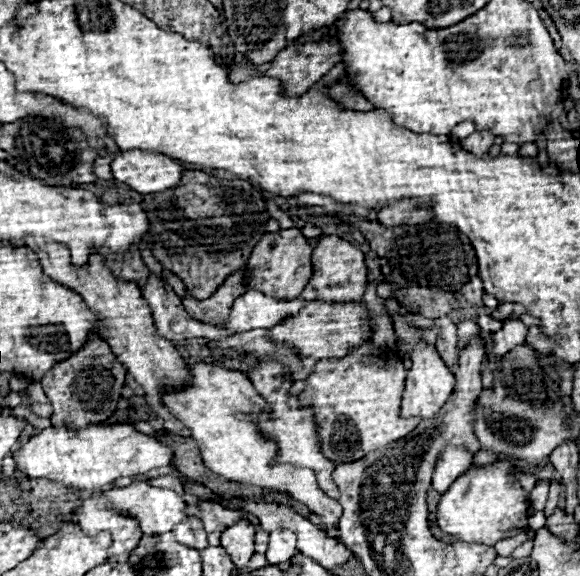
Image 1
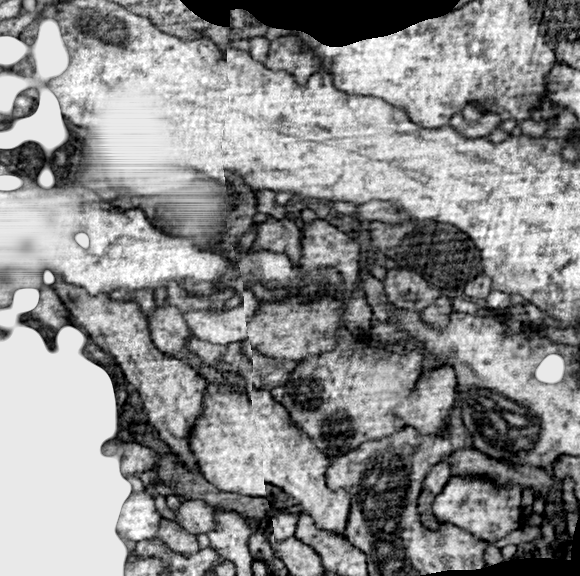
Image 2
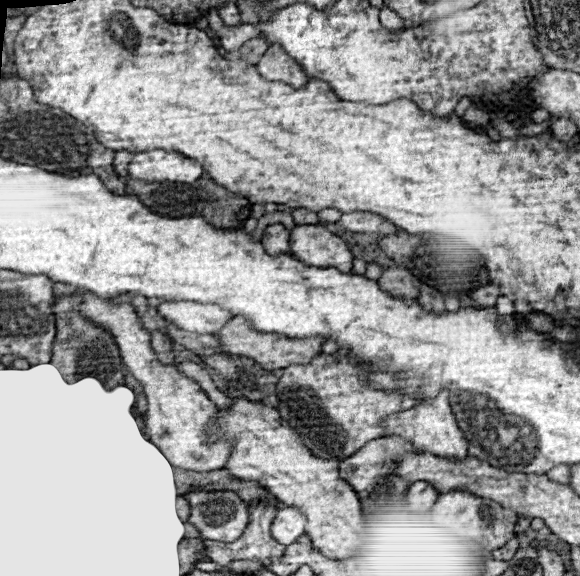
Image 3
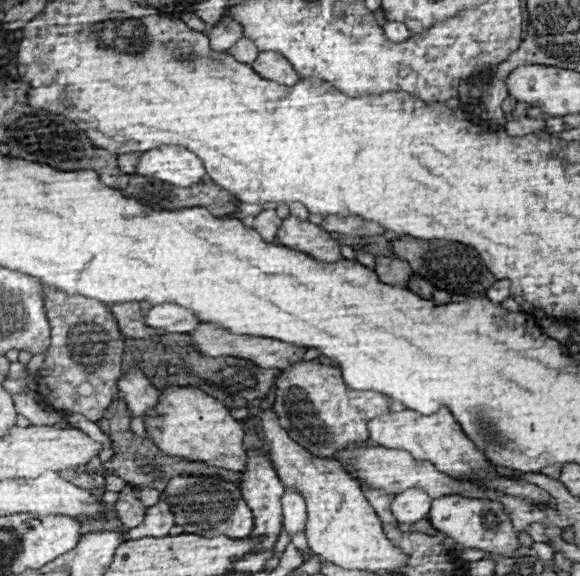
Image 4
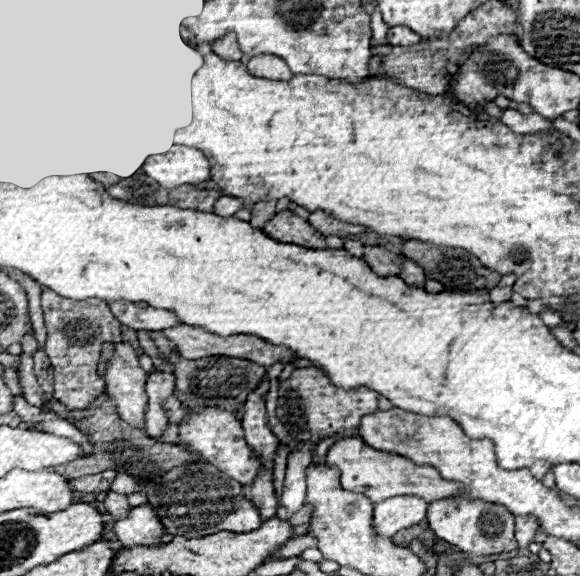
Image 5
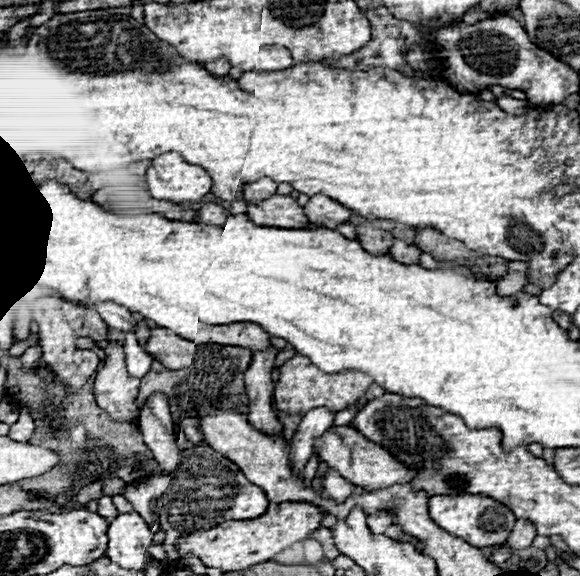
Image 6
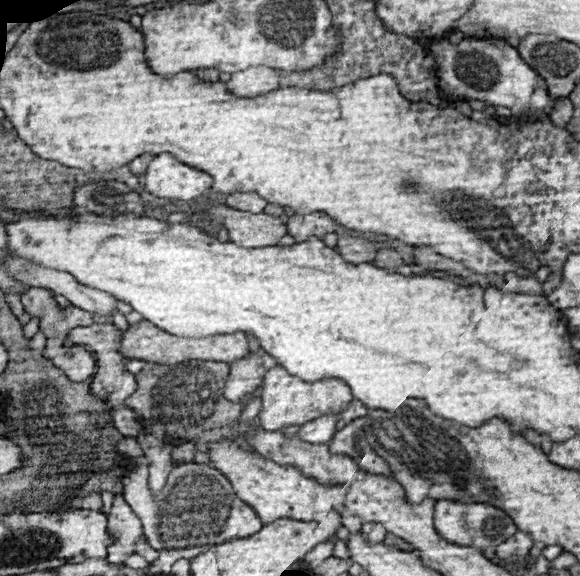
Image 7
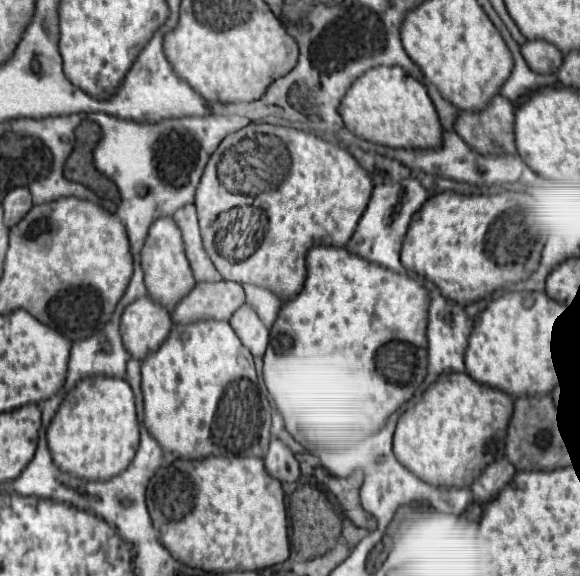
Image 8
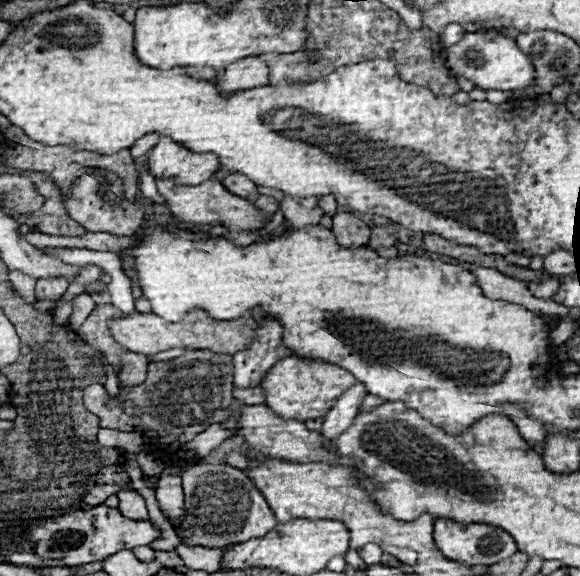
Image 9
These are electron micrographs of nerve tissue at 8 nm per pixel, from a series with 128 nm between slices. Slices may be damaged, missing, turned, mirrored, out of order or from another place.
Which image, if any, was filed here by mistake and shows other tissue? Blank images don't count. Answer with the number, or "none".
8

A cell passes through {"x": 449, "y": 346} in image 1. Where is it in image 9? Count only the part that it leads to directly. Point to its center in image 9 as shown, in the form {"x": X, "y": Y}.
{"x": 379, "y": 238}

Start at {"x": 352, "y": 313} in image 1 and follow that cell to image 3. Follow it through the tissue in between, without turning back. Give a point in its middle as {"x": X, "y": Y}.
{"x": 272, "y": 352}

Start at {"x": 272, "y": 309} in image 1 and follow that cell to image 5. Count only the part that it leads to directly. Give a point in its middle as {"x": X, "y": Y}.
{"x": 138, "y": 318}

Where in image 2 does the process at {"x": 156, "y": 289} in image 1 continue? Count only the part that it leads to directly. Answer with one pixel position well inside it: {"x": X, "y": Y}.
{"x": 168, "y": 330}

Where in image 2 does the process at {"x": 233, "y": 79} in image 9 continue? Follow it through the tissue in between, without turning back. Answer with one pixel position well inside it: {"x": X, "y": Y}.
{"x": 287, "y": 54}

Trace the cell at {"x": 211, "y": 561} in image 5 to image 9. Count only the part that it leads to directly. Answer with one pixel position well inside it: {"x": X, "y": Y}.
{"x": 302, "y": 548}

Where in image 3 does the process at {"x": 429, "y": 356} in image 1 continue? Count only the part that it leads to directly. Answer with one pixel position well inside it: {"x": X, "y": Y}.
{"x": 431, "y": 428}

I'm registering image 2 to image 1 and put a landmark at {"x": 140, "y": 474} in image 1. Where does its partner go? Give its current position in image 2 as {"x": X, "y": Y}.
{"x": 140, "y": 481}

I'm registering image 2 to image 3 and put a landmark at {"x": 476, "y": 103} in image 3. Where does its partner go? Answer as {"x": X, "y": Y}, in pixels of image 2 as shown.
{"x": 476, "y": 96}

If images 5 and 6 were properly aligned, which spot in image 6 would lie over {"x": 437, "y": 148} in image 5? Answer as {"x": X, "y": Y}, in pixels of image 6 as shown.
{"x": 439, "y": 138}

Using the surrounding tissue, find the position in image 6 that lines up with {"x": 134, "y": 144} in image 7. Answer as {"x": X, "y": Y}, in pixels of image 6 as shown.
{"x": 139, "y": 146}

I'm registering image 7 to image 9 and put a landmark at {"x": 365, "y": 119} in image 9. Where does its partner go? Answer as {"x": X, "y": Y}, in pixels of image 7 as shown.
{"x": 366, "y": 131}

